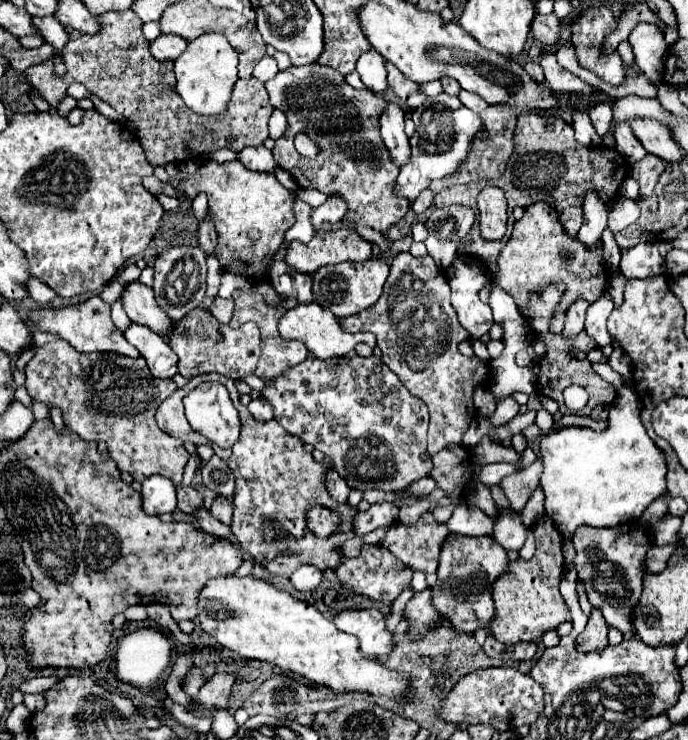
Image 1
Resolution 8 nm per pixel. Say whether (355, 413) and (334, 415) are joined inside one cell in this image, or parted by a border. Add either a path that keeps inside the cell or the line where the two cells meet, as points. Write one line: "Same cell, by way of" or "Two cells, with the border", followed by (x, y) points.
Same cell, by way of (348, 403)

